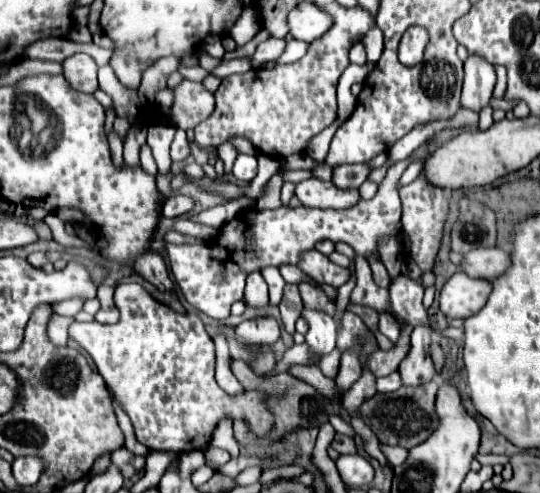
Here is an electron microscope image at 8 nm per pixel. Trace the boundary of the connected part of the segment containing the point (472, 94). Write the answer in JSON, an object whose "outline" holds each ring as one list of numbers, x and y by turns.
{"outline":[[469,56,465,62,465,80,461,92,461,108,481,112,493,94,495,70,493,64,485,62,479,56]]}

